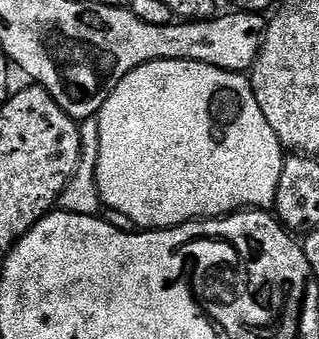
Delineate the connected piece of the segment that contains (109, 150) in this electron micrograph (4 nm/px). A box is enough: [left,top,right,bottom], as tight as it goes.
[58,61,284,230]

